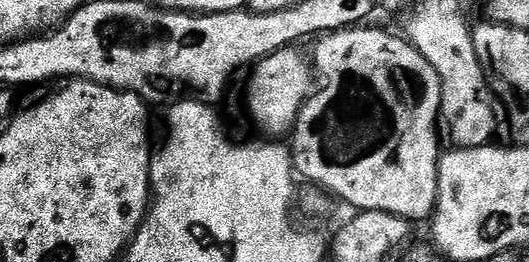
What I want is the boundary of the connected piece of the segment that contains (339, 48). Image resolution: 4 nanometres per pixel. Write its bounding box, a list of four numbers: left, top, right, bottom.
[289,28,443,223]

